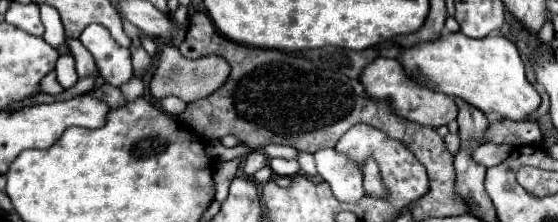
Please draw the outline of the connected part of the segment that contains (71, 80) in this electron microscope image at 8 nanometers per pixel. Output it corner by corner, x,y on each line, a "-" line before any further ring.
66,53
66,55
60,55
58,57
58,61
56,61
56,77
58,77
58,83
64,89
70,89
78,81
72,53

